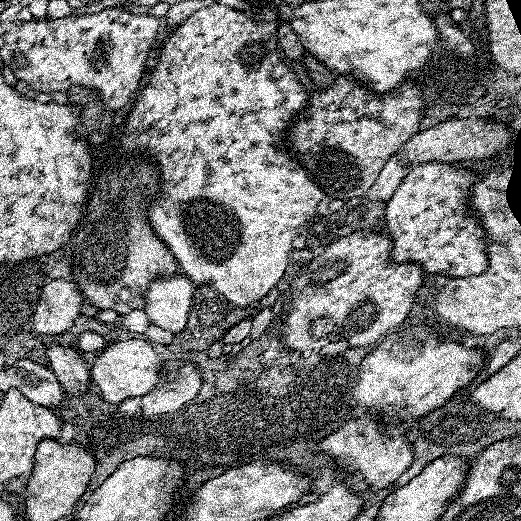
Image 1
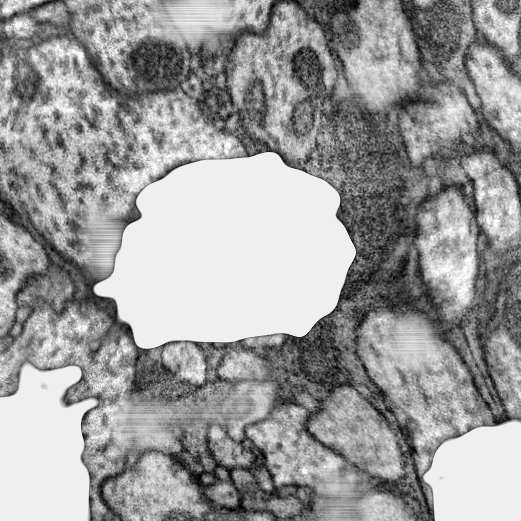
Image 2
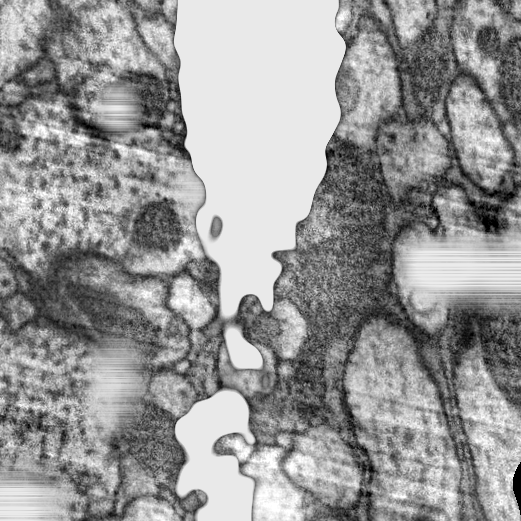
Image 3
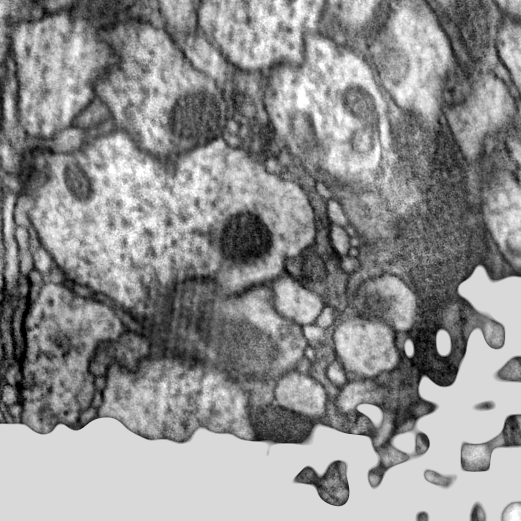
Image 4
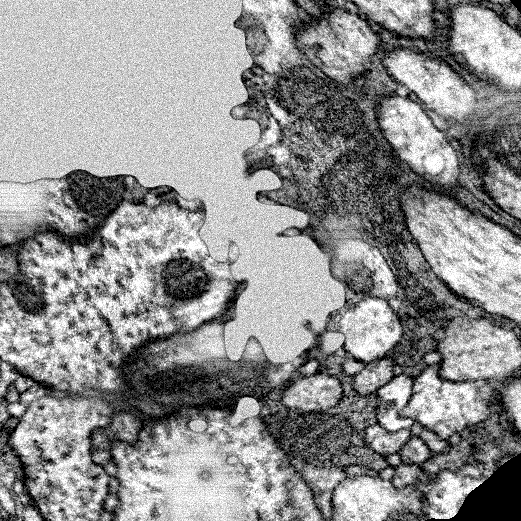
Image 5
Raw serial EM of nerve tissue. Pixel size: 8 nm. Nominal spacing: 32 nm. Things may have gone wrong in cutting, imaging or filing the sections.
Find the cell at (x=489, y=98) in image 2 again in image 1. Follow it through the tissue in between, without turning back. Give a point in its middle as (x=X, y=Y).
(x=405, y=514)

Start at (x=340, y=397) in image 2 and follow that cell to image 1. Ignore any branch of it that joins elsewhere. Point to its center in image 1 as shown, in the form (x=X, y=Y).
(x=61, y=477)

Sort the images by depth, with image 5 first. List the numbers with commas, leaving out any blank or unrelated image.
5, 3, 4, 1, 2

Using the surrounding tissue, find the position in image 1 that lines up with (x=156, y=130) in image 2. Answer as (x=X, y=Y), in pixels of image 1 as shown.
(x=259, y=181)

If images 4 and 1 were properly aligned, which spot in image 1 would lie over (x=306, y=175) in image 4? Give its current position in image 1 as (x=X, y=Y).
(x=292, y=280)

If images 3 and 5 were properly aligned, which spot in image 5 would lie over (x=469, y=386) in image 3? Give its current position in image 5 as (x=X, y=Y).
(x=519, y=205)

